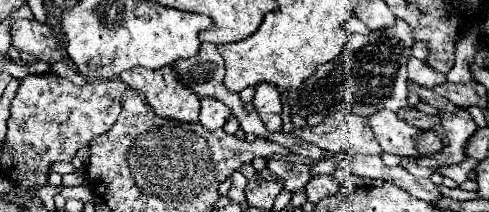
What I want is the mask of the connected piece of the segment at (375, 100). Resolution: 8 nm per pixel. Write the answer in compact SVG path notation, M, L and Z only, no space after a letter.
M396 17L392 27L370 31L368 35L350 35L344 51L330 63L318 67L316 75L306 79L296 91L288 93L290 115L332 115L338 111L354 115L374 115L382 109L398 111L406 107L408 89L406 89L406 63L412 57L412 27Z

